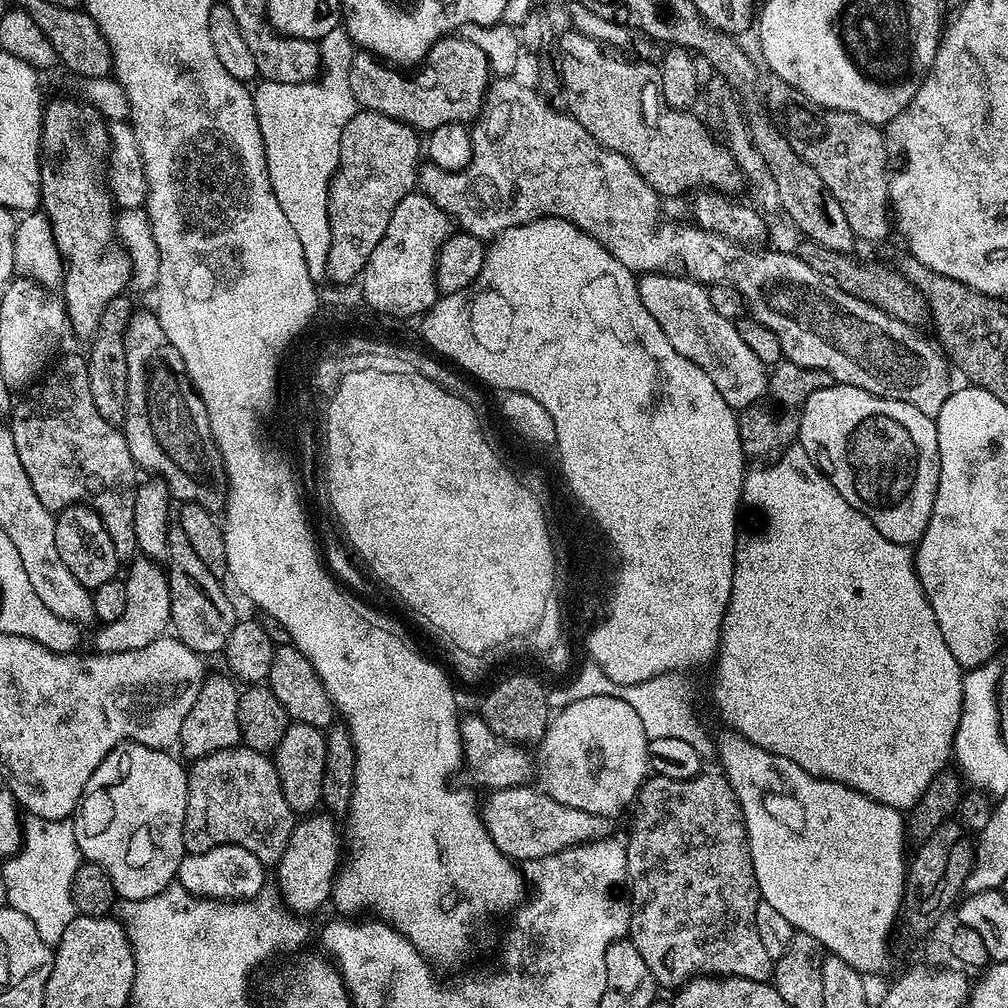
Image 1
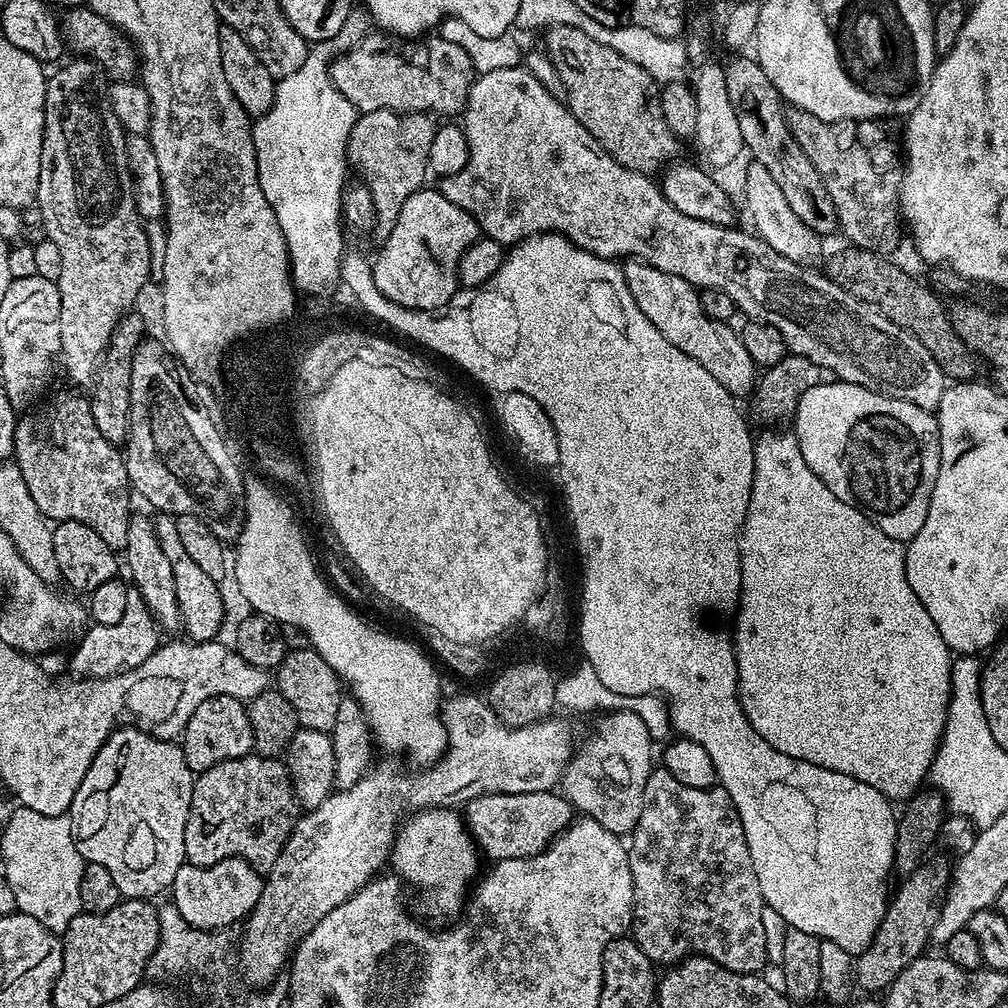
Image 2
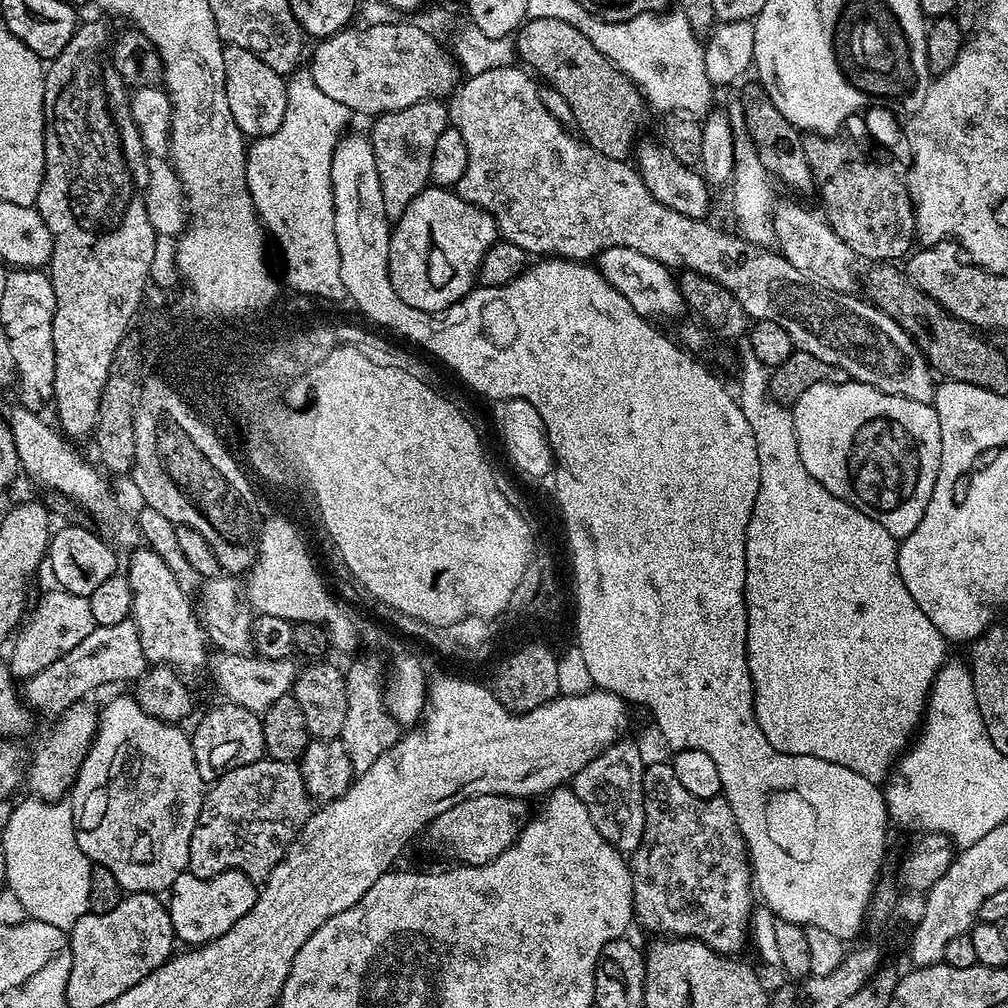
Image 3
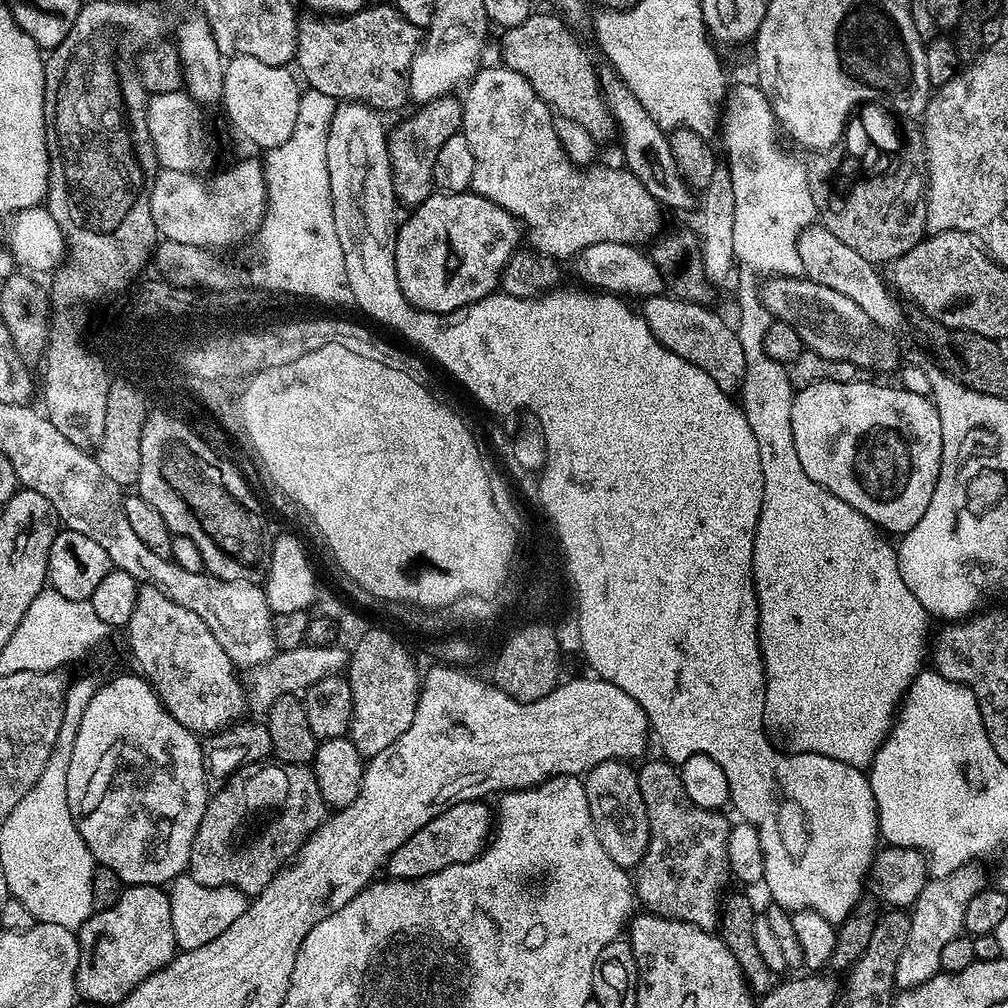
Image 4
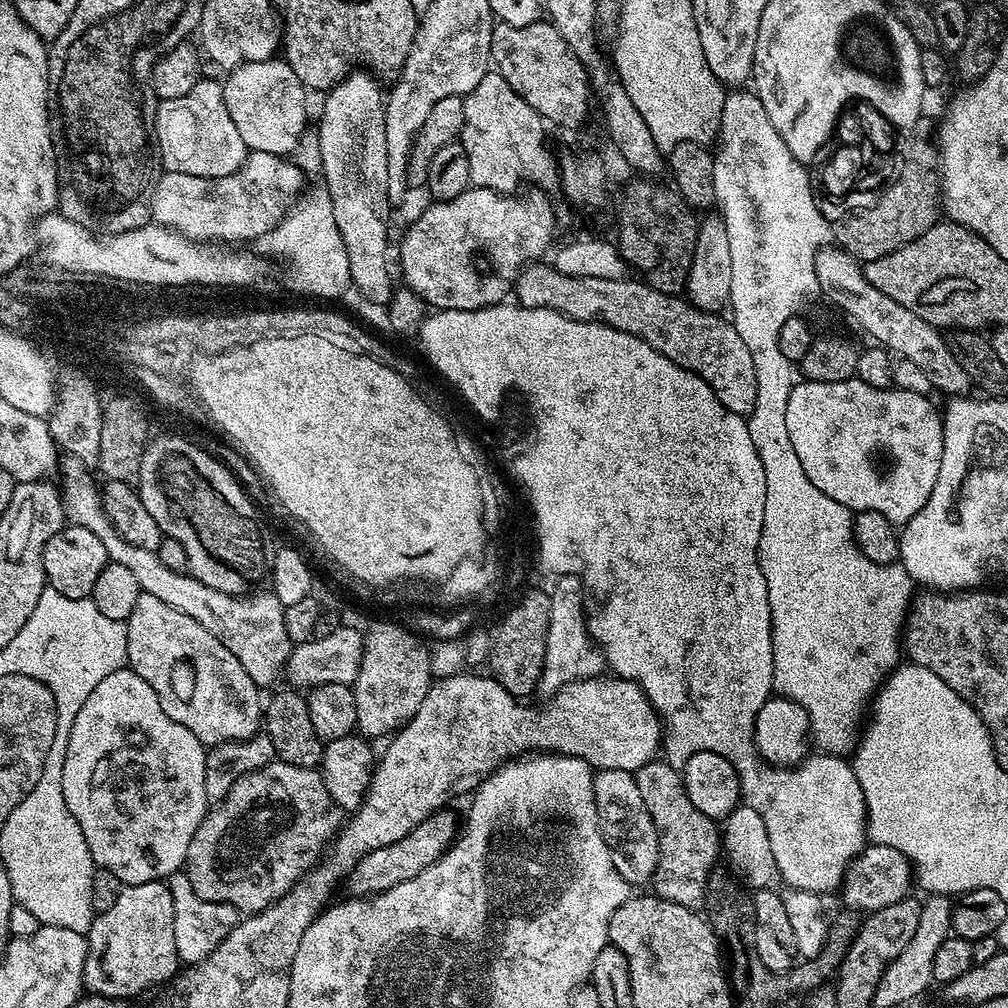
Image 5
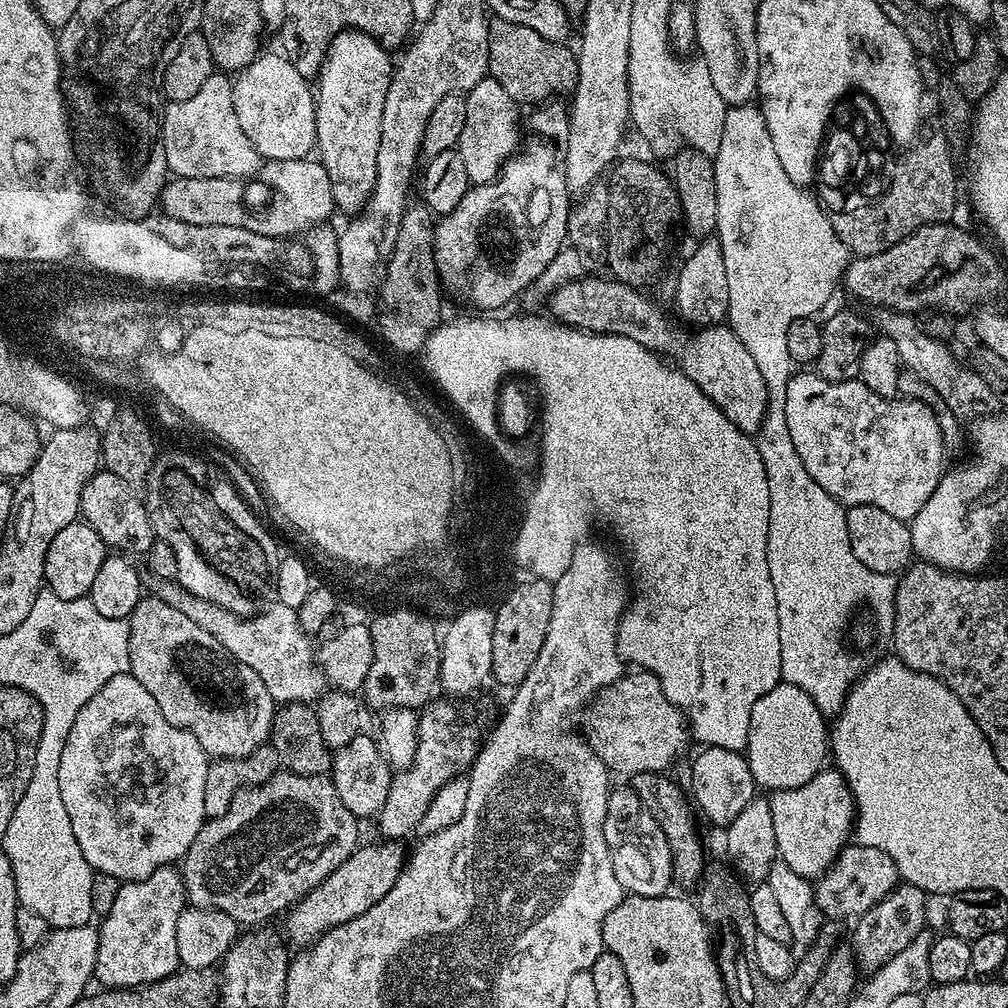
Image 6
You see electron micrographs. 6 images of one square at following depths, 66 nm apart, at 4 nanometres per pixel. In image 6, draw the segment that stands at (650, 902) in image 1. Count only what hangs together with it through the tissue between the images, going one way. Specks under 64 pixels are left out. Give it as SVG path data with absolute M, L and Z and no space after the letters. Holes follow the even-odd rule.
M662 772L634 774L630 777L630 786L634 794L638 794L638 798L641 799L641 805L650 810L650 814L662 828L662 833L666 834L672 851L672 875L675 883L695 885L704 872L706 857L704 857L704 848L700 845L700 836L696 833L696 824L692 821L693 809L690 807L689 797L671 775Z

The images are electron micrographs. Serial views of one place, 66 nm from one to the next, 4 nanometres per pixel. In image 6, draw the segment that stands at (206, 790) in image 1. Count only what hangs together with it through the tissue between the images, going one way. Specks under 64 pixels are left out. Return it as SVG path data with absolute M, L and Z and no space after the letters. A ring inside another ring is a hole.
M281 770L266 782L243 788L234 794L226 812L220 817L205 819L198 838L190 842L190 850L182 861L186 900L193 908L213 908L230 914L240 926L260 926L271 916L287 913L293 904L327 876L334 874L361 843L361 821L346 810L331 779L323 776L303 776Z

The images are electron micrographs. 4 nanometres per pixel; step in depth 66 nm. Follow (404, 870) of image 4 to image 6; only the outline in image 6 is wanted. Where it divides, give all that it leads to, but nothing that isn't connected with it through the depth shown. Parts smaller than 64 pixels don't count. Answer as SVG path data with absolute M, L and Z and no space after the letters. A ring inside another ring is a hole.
M388 838L380 843L384 844L361 843L356 852L350 854L350 858L346 858L346 862L338 866L338 870L334 870L334 874L327 876L321 884L314 886L314 890L307 892L299 902L288 909L288 921L285 922L283 931L286 936L288 931L287 939L292 939L297 944L297 949L307 948L334 926L342 926L350 922L350 918L366 914L366 910L370 910L374 902L382 902L382 898L390 894L390 886L398 882L406 863L406 852L404 854L404 848L400 845L403 843L395 839Z

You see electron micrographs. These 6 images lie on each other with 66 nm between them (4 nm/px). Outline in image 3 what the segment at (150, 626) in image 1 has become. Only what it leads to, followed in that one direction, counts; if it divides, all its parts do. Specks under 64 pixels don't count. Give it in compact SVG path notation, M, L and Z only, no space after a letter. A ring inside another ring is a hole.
M131 618L115 626L97 626L74 650L62 654L50 666L23 681L22 699L29 709L59 714L72 704L83 701L87 692L107 684L128 684L139 681L150 665L138 638L138 626Z

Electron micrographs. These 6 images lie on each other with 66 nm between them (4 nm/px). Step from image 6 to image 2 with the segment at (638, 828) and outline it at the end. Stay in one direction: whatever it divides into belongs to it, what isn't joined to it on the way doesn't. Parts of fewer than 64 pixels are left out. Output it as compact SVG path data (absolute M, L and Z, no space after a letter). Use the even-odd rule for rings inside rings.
M609 711L599 717L600 725L596 733L575 749L574 755L564 767L562 777L562 795L577 813L583 814L587 819L598 822L615 836L627 837L636 828L638 818L642 814L642 798L646 790L646 778L652 773L652 748L654 741L646 730L646 722L638 718L636 712Z

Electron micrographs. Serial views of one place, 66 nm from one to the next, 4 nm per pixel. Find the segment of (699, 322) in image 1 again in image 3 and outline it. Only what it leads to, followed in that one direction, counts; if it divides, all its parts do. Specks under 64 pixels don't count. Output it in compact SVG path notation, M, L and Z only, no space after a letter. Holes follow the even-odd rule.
M614 246L599 253L598 267L600 273L622 294L622 298L626 298L626 302L630 302L630 306L634 306L634 310L639 316L656 318L652 316L685 315L686 305L680 293L677 277L674 275L673 269L668 268L662 262L658 262L654 258L646 258L646 254L638 254L638 250L630 250L626 246Z

